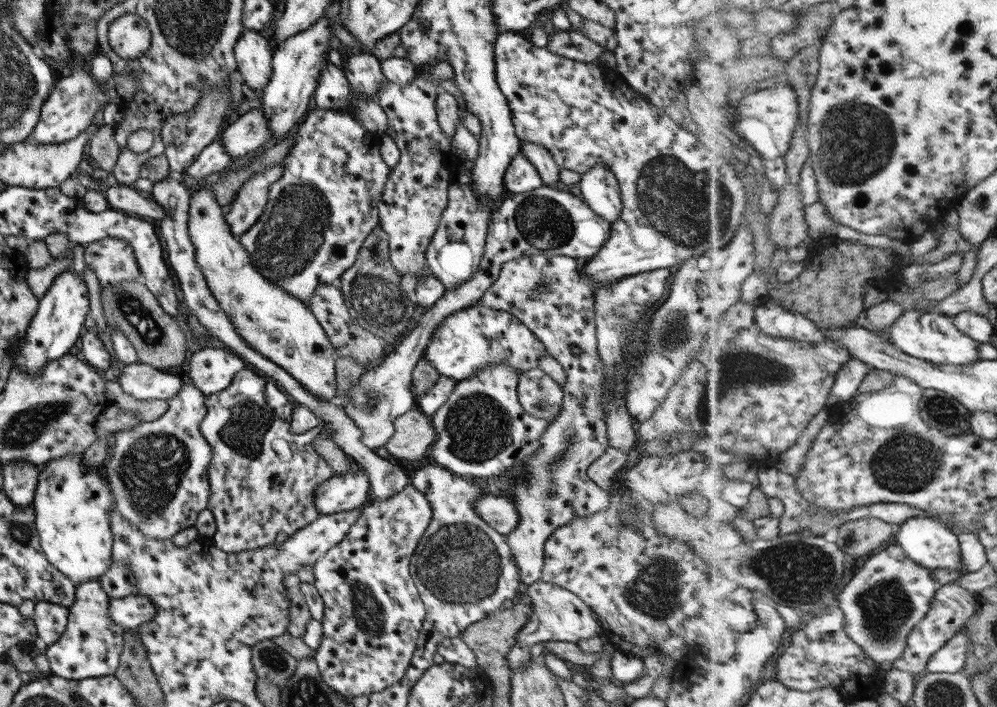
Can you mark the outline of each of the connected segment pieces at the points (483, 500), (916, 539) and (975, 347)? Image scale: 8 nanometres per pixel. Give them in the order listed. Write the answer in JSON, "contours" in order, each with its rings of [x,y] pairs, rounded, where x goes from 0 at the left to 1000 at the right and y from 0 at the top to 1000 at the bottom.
{"contours":[[[[486,699],[477,704],[473,713],[476,727],[495,747],[501,755],[508,757],[514,751],[520,736],[518,721],[513,706],[506,702],[495,703]]],[[[925,730],[924,733],[911,733],[902,743],[901,769],[920,796],[928,803],[950,803],[959,806],[964,812],[970,809],[967,802],[967,789],[964,784],[963,761],[948,743],[944,736],[936,731]]],[[[910,438],[896,463],[892,464],[892,482],[904,492],[904,496],[920,508],[940,516],[976,516],[984,508],[983,487],[964,470],[957,457],[956,448],[941,441],[924,443],[923,438]]]]}

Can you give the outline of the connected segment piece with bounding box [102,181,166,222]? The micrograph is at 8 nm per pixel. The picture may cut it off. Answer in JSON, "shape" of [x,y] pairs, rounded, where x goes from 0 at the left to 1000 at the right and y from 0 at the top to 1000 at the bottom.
{"shape":[[[110,256],[102,273],[107,289],[118,300],[124,300],[130,306],[138,306],[154,314],[158,314],[166,304],[160,289],[151,283],[139,269],[135,269],[132,263]]]}

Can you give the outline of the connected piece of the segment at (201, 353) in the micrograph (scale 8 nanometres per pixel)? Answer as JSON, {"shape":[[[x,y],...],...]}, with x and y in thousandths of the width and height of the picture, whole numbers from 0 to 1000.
{"shape":[[[205,491],[190,506],[188,519],[187,539],[208,559],[228,549],[246,515],[235,499]]]}

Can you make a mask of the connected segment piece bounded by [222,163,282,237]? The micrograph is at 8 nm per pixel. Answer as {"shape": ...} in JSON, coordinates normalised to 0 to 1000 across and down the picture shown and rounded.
{"shape":[[[283,232],[267,235],[262,243],[257,243],[239,269],[232,289],[224,293],[223,301],[231,330],[235,334],[246,331],[262,306],[268,286],[270,263],[283,245]]]}

